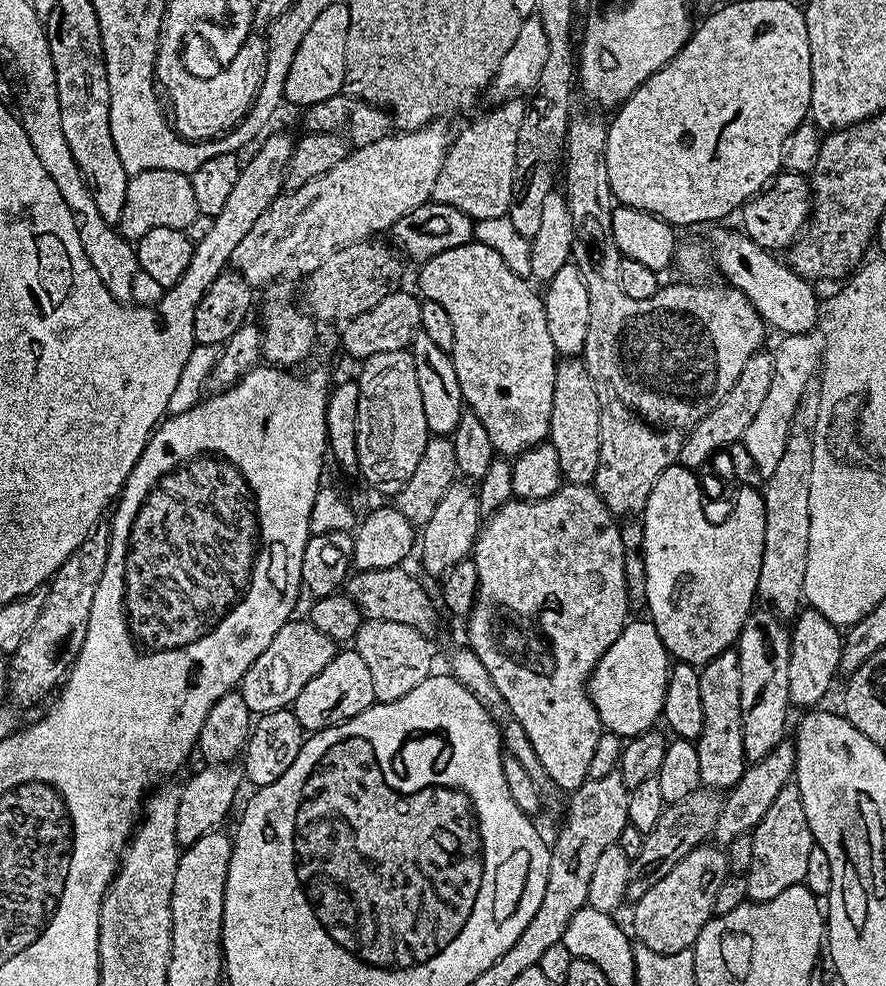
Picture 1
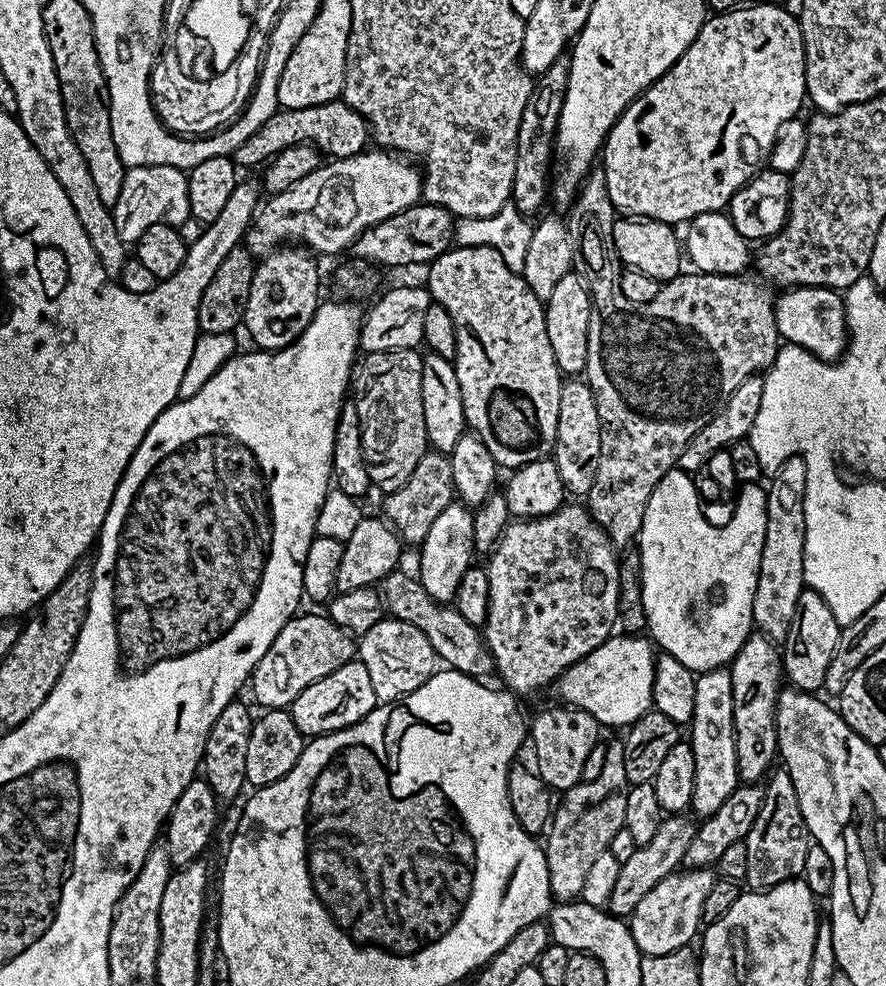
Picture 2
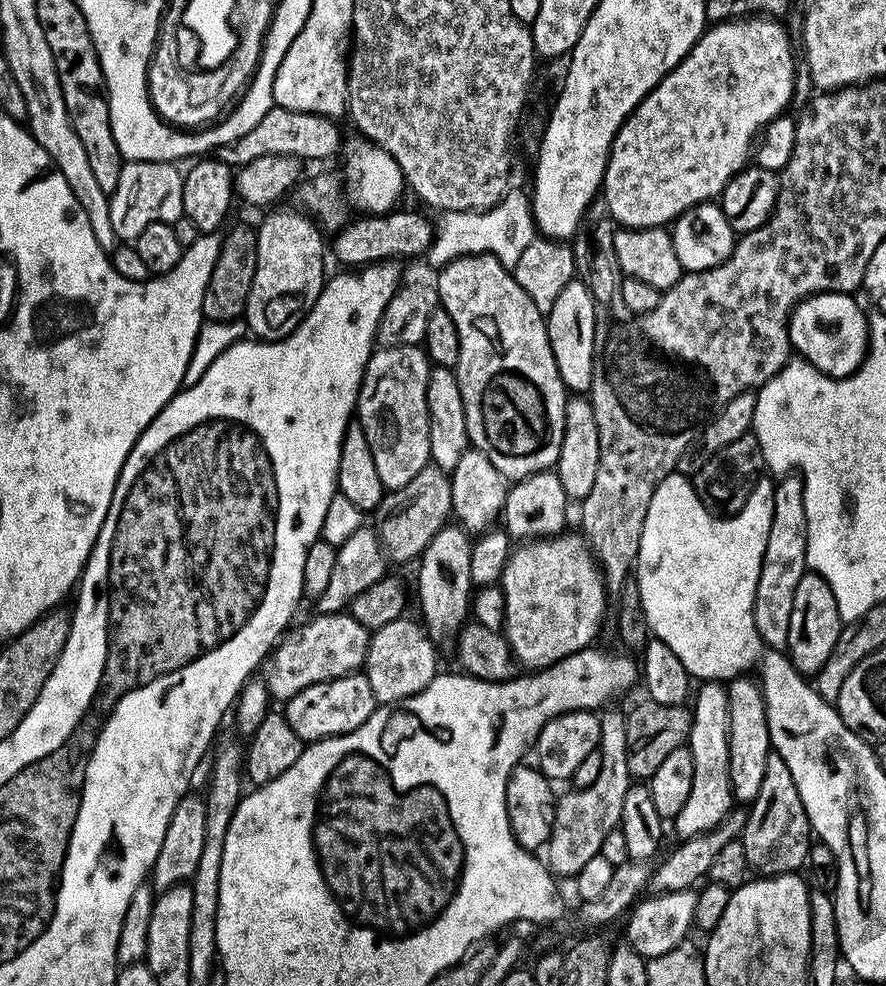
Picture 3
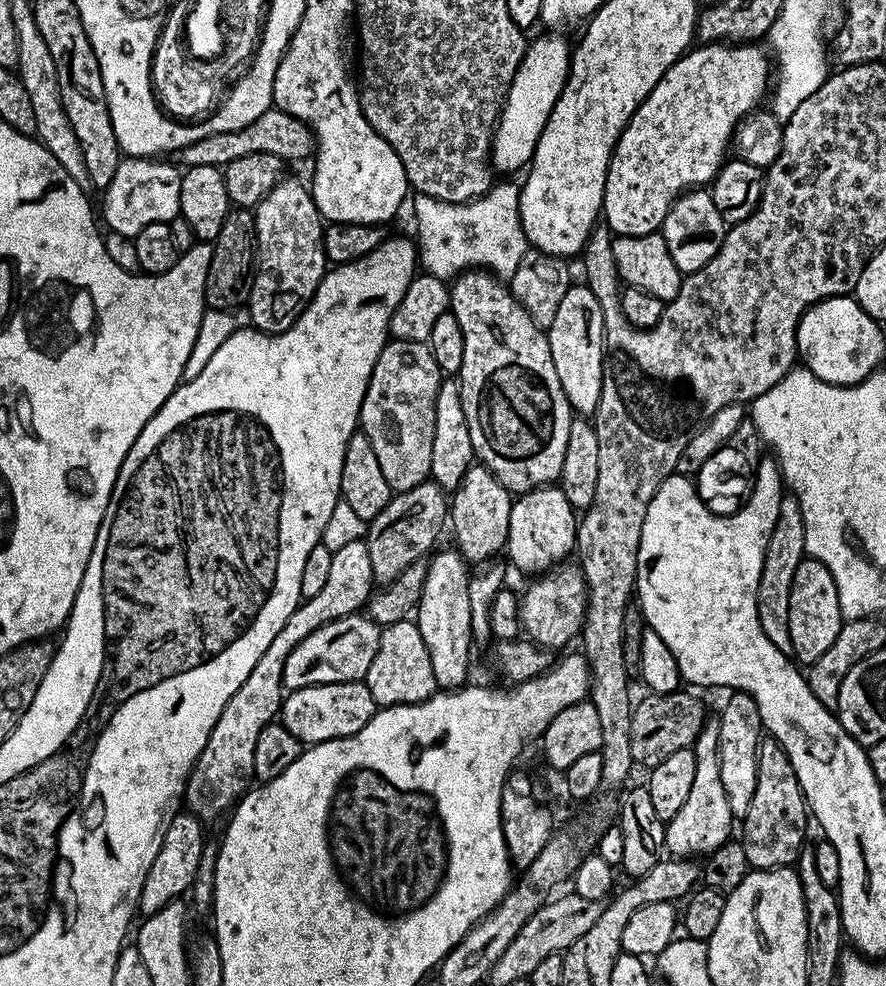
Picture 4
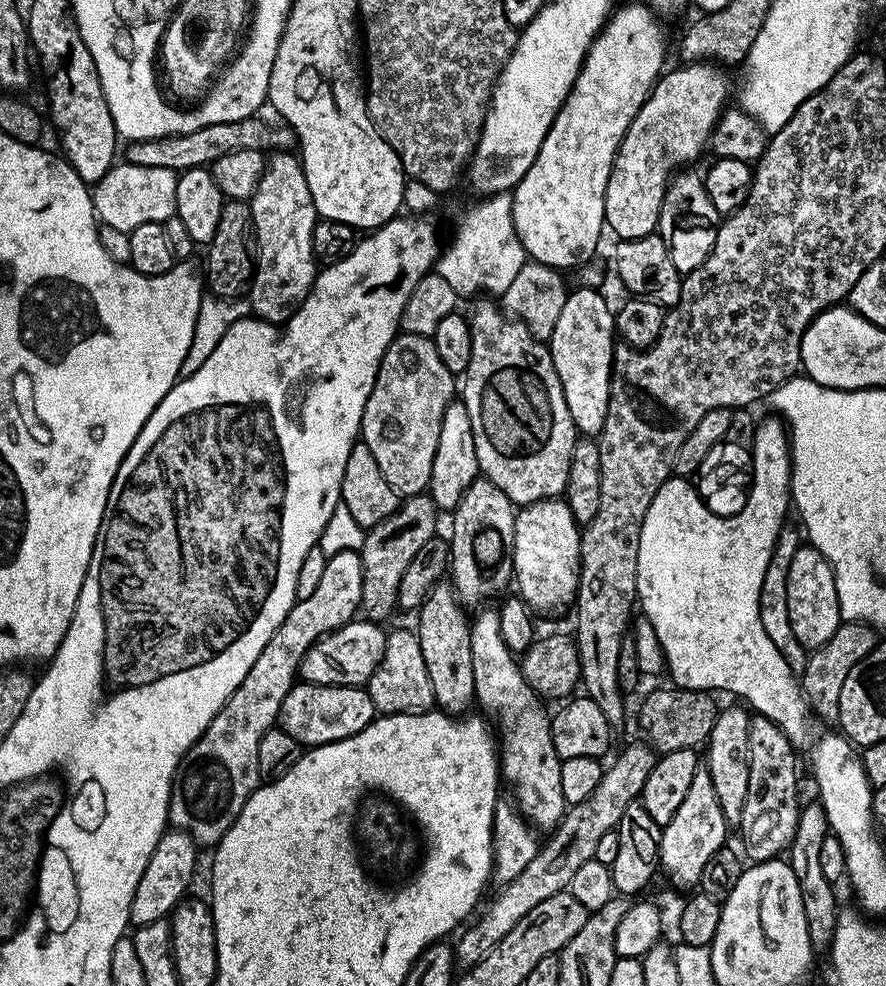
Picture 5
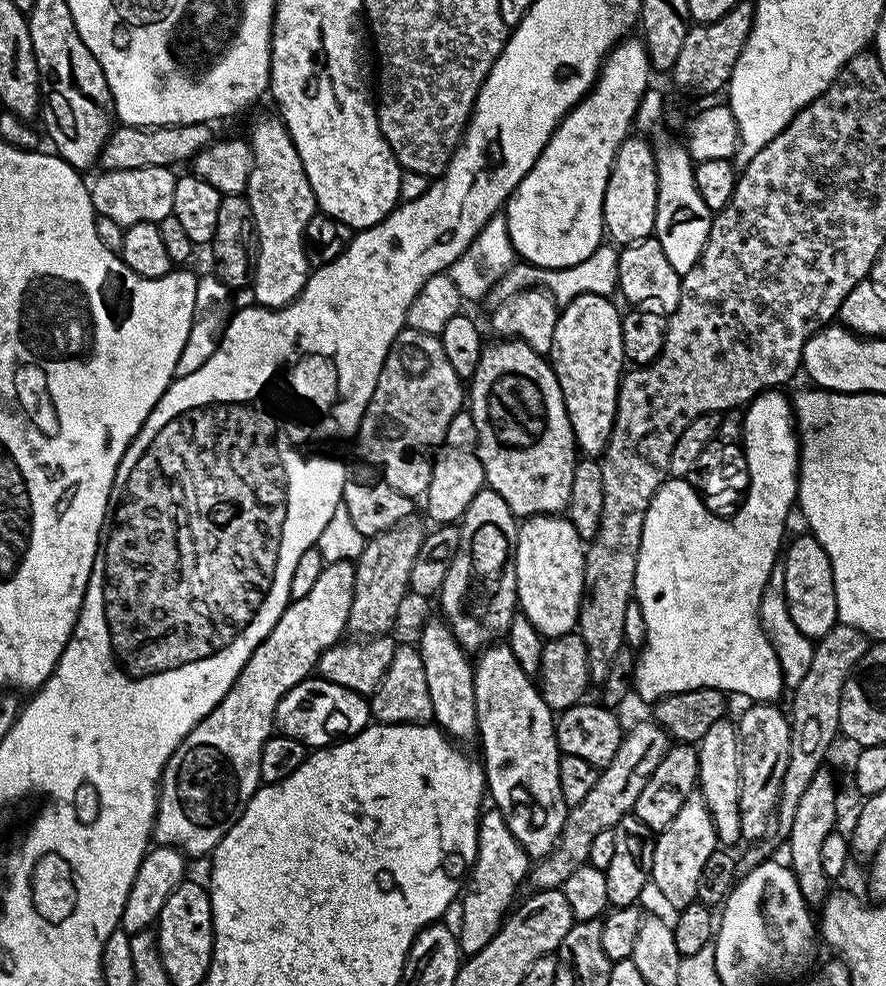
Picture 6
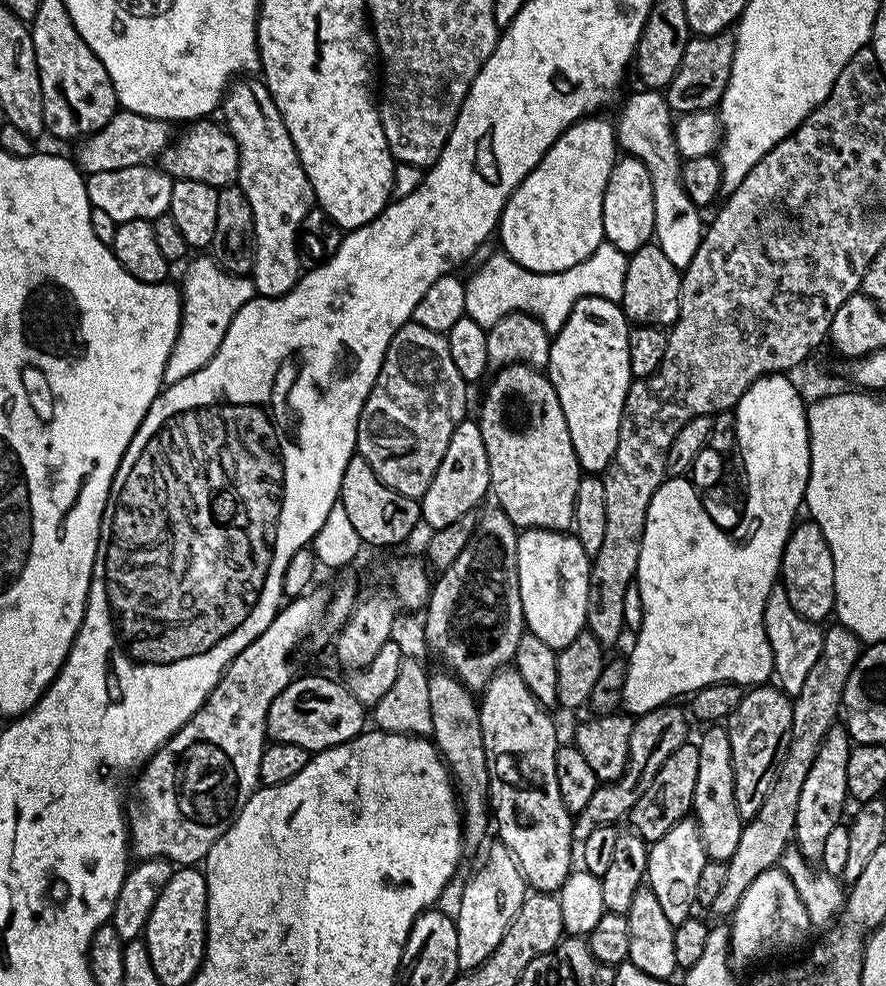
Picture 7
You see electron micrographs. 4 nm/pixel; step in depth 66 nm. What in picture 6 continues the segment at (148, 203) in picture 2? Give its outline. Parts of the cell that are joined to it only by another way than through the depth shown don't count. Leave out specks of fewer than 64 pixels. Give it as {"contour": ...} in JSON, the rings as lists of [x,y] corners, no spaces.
{"contour":[[[150,166],[142,170],[101,171],[96,181],[91,181],[92,204],[99,215],[112,218],[114,222],[127,226],[138,222],[159,224],[162,218],[172,214],[174,186],[178,179],[172,168]]]}

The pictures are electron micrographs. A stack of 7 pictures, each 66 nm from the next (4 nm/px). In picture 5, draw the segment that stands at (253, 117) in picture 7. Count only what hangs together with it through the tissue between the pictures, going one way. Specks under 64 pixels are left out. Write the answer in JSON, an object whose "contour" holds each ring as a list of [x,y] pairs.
{"contour":[[[280,150],[267,157],[264,173],[250,203],[254,214],[258,249],[256,272],[252,275],[252,287],[250,289],[252,311],[261,320],[283,326],[288,323],[292,313],[300,307],[301,302],[310,294],[312,283],[315,282],[318,271],[318,261],[312,249],[312,235],[318,219],[314,198],[310,198],[310,186],[306,186],[304,165],[291,151]]]}

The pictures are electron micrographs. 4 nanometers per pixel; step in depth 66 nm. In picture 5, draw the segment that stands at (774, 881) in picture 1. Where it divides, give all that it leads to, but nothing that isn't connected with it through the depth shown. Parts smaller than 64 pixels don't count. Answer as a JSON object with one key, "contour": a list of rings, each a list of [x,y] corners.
{"contour":[[[759,714],[751,717],[748,743],[750,782],[746,786],[742,822],[738,826],[740,840],[744,843],[742,852],[749,861],[774,860],[792,847],[802,807],[801,801],[796,801],[796,759],[796,749],[773,720]]]}

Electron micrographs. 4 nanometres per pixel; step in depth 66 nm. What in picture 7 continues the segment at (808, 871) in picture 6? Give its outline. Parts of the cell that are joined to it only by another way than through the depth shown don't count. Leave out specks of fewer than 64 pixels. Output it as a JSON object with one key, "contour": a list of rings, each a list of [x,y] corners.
{"contour":[[[840,722],[832,724],[822,746],[818,746],[814,766],[810,766],[806,783],[802,785],[802,795],[798,798],[794,848],[809,862],[820,861],[826,838],[834,830],[834,826],[838,826],[845,819],[844,803],[849,803],[850,800],[846,786],[846,762],[850,762],[853,747],[847,727]]]}

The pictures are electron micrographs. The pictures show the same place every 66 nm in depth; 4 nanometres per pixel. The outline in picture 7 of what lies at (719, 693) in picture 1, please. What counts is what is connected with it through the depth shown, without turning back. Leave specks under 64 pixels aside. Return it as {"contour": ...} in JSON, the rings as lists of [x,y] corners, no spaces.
{"contour":[[[695,819],[680,820],[670,830],[666,830],[662,838],[651,841],[646,884],[662,906],[667,921],[674,926],[686,922],[693,915],[692,907],[698,904],[698,878],[701,877],[705,861],[704,843]]]}

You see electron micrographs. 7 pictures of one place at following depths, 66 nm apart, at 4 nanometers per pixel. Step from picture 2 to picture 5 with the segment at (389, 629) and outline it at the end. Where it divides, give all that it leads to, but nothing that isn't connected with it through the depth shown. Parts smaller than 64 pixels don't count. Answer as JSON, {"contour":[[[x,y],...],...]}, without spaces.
{"contour":[[[400,628],[397,632],[394,630],[388,632],[388,637],[386,638],[386,650],[382,654],[382,662],[378,662],[378,666],[374,670],[374,674],[368,679],[366,685],[366,691],[370,694],[370,698],[374,702],[377,713],[393,716],[394,714],[422,714],[423,712],[433,711],[436,699],[434,698],[434,686],[430,686],[430,673],[426,671],[426,658],[422,658],[422,646],[420,645],[420,639],[416,637],[415,631],[409,630],[408,632],[404,628]]]}

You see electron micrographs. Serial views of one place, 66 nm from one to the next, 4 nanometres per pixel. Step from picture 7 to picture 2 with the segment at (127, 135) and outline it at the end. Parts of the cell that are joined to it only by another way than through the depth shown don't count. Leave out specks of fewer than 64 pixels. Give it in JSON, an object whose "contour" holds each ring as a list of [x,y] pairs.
{"contour":[[[340,98],[318,106],[280,108],[270,118],[266,118],[266,122],[262,122],[262,126],[258,126],[258,130],[246,138],[246,142],[236,147],[234,159],[241,169],[259,169],[282,150],[299,144],[312,144],[325,157],[341,160],[357,156],[369,147],[370,129],[362,114],[358,114]]]}

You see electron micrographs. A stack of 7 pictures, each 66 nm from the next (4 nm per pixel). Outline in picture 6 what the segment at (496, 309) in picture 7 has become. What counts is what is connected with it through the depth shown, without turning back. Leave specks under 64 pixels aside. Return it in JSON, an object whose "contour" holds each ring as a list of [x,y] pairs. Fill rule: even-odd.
{"contour":[[[497,214],[490,218],[490,222],[486,222],[486,226],[482,226],[478,238],[462,254],[462,258],[458,258],[458,262],[452,264],[450,274],[454,278],[454,286],[458,286],[461,301],[464,302],[482,299],[509,271],[508,277],[496,288],[497,297],[513,296],[524,288],[543,286],[556,299],[557,305],[563,306],[582,294],[611,297],[617,291],[620,279],[620,271],[616,265],[618,252],[615,247],[612,248],[607,246],[596,248],[594,254],[590,254],[586,262],[578,262],[578,266],[537,268],[527,262],[517,262],[516,251],[513,250],[510,242],[507,219]],[[514,262],[516,265],[512,268]]]}

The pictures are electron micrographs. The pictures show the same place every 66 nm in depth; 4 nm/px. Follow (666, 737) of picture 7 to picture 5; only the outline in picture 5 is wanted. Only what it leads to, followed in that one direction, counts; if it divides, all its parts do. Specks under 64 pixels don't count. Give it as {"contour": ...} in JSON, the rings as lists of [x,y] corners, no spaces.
{"contour":[[[639,743],[624,749],[612,765],[609,763],[605,767],[602,782],[598,782],[590,798],[586,798],[586,802],[571,805],[565,811],[560,823],[545,839],[549,840],[545,844],[543,841],[537,847],[534,858],[526,862],[526,870],[499,889],[496,901],[485,910],[484,917],[477,924],[469,923],[459,933],[460,941],[454,944],[454,964],[457,969],[467,970],[482,962],[487,952],[502,942],[502,938],[506,938],[506,934],[510,934],[510,930],[514,930],[514,926],[518,926],[518,922],[522,922],[522,918],[526,918],[534,906],[546,902],[546,898],[554,898],[554,894],[569,891],[575,872],[585,862],[596,859],[599,840],[605,834],[615,832],[622,814],[626,814],[626,806],[637,803],[646,778],[658,759],[657,753],[650,750],[647,743]]]}

